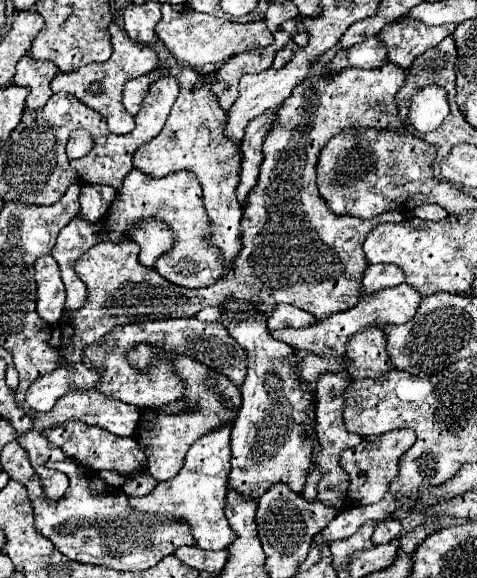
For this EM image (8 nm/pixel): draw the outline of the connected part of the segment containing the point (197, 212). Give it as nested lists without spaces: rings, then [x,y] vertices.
[[[132,169],[128,177],[122,183],[122,189],[118,191],[116,199],[112,201],[108,213],[96,221],[88,223],[82,217],[72,219],[60,233],[58,241],[52,249],[52,257],[58,261],[62,271],[62,281],[66,285],[66,307],[64,313],[80,309],[80,303],[86,299],[86,285],[80,283],[80,277],[74,271],[76,259],[80,259],[90,247],[112,241],[112,243],[124,243],[130,241],[132,235],[128,227],[134,227],[138,221],[146,219],[160,219],[166,221],[170,231],[174,233],[174,245],[166,255],[160,255],[154,269],[168,279],[170,283],[176,283],[180,287],[208,287],[216,283],[222,277],[222,263],[220,263],[220,251],[216,247],[204,243],[204,233],[208,229],[206,211],[202,205],[202,191],[200,183],[196,183],[196,177],[188,171],[178,171],[176,175],[168,175],[162,179],[150,179],[138,169]]]

